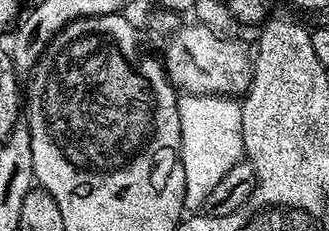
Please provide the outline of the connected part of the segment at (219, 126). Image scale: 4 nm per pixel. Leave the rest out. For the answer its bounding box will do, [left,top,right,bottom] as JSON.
[177,94,243,210]

